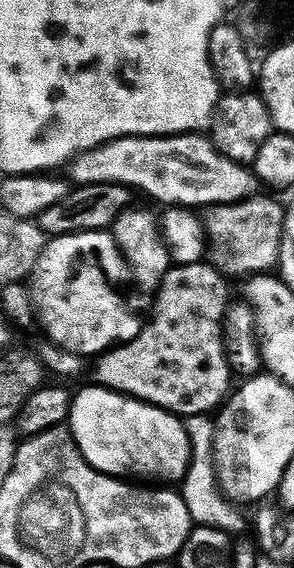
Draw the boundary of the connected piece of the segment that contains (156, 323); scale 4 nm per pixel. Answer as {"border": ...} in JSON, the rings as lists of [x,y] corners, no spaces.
{"border":[[[208,263],[173,265],[169,268],[155,294],[157,310],[153,318],[142,324],[137,336],[96,358],[96,384],[124,393],[126,397],[136,397],[148,405],[158,405],[160,409],[175,413],[182,419],[197,417],[200,413],[212,414],[224,402],[231,389],[229,360],[225,354],[225,344],[221,342],[221,321],[225,317],[225,306],[231,300],[225,284],[226,278]]]}

